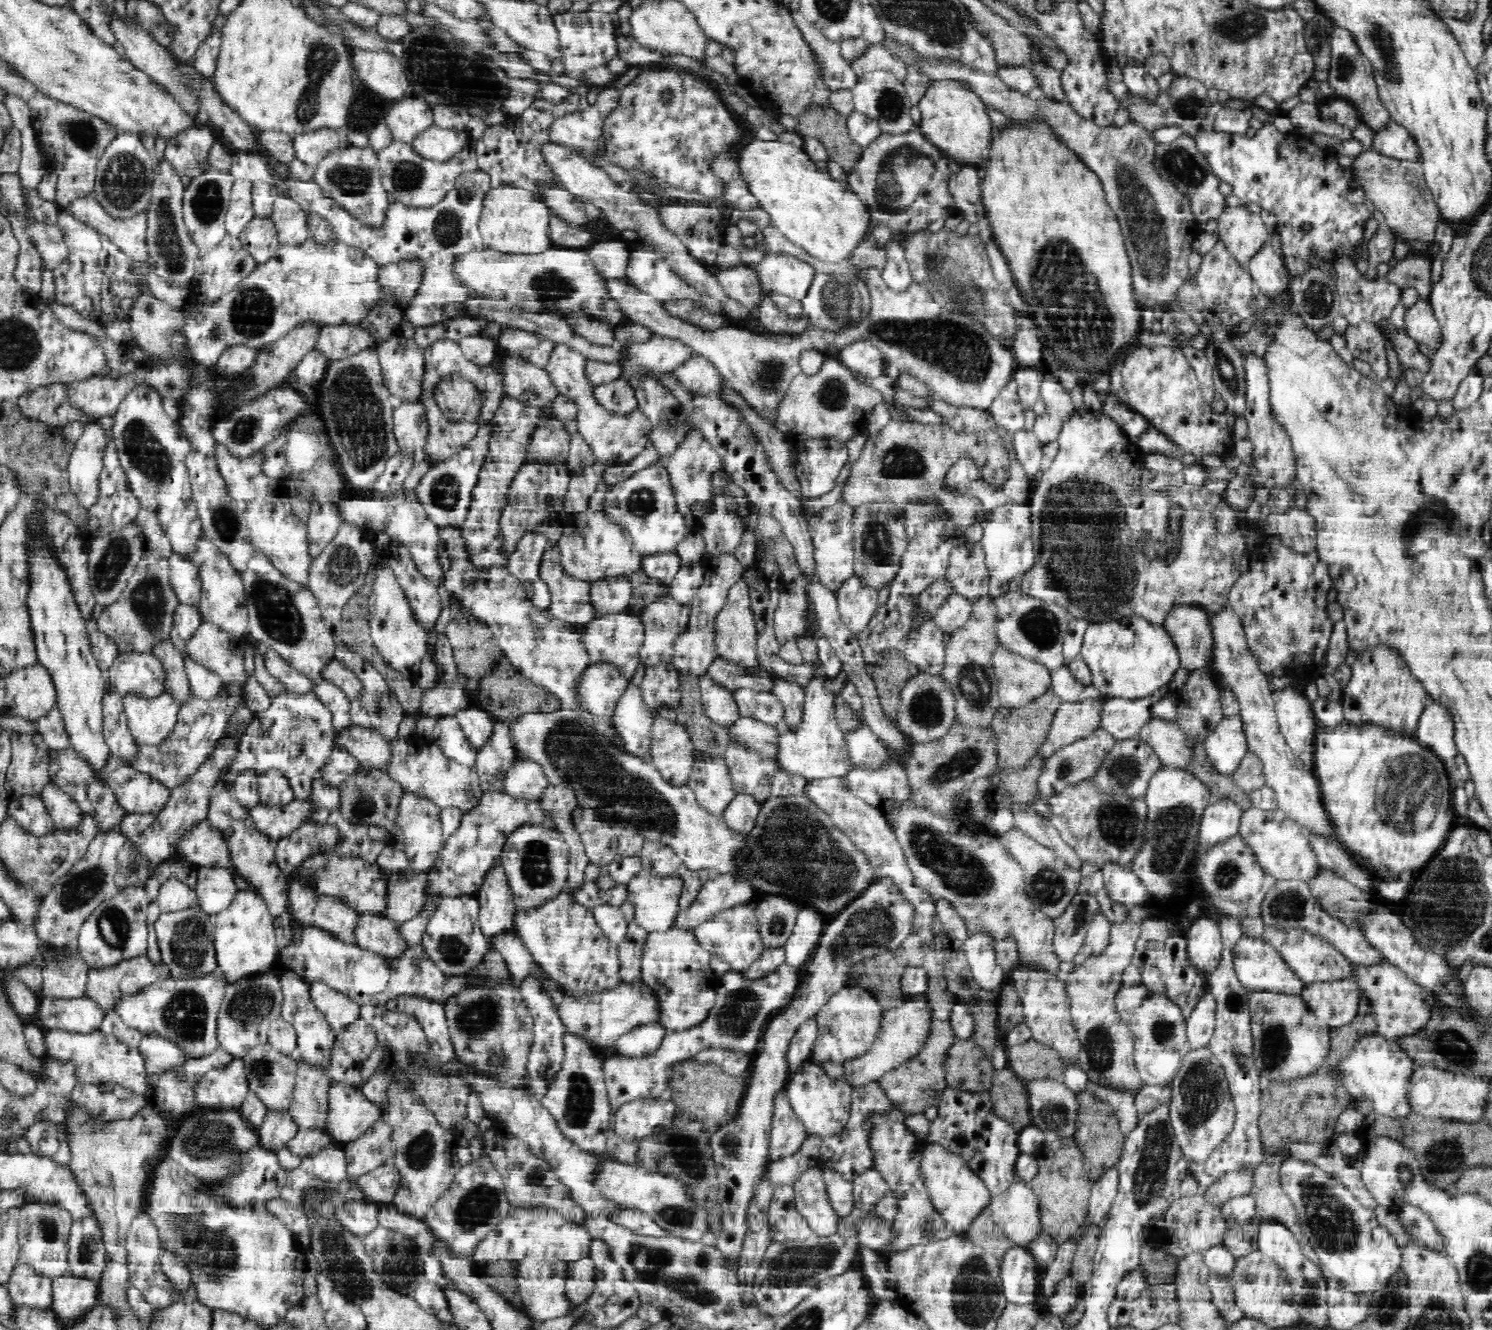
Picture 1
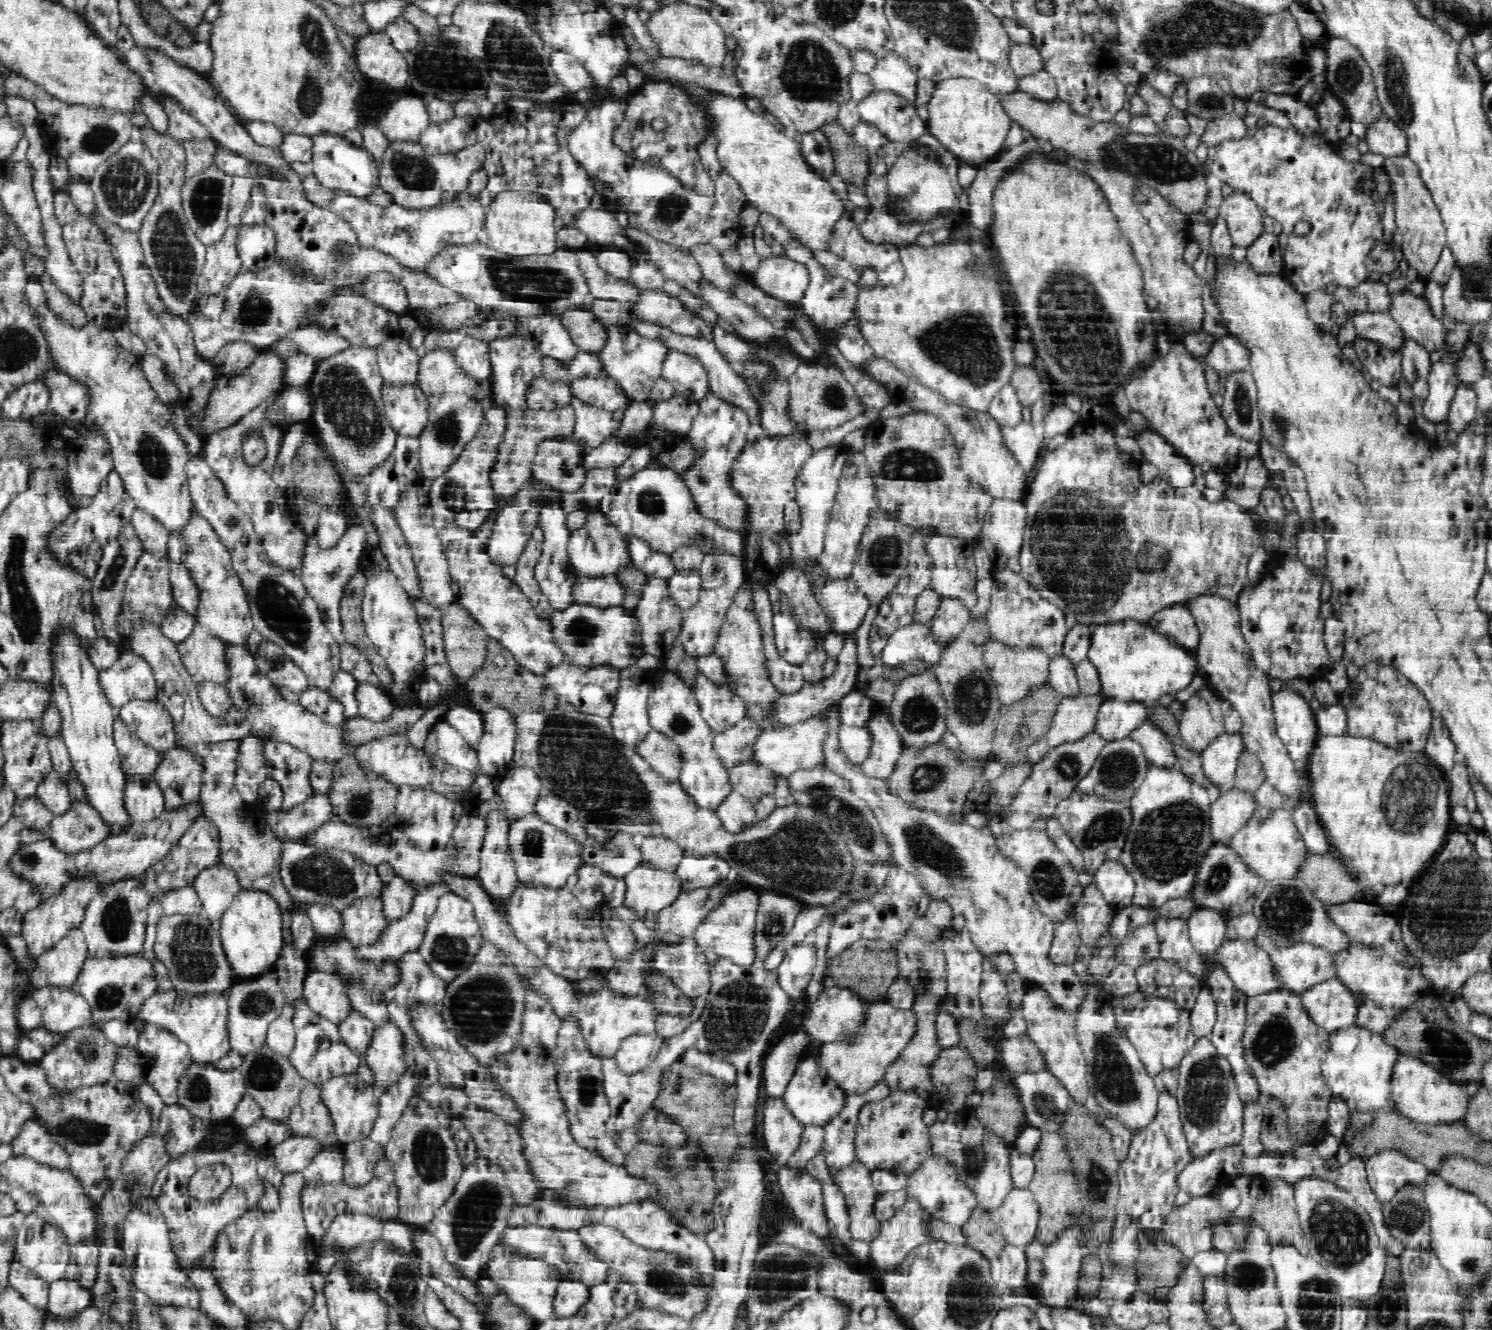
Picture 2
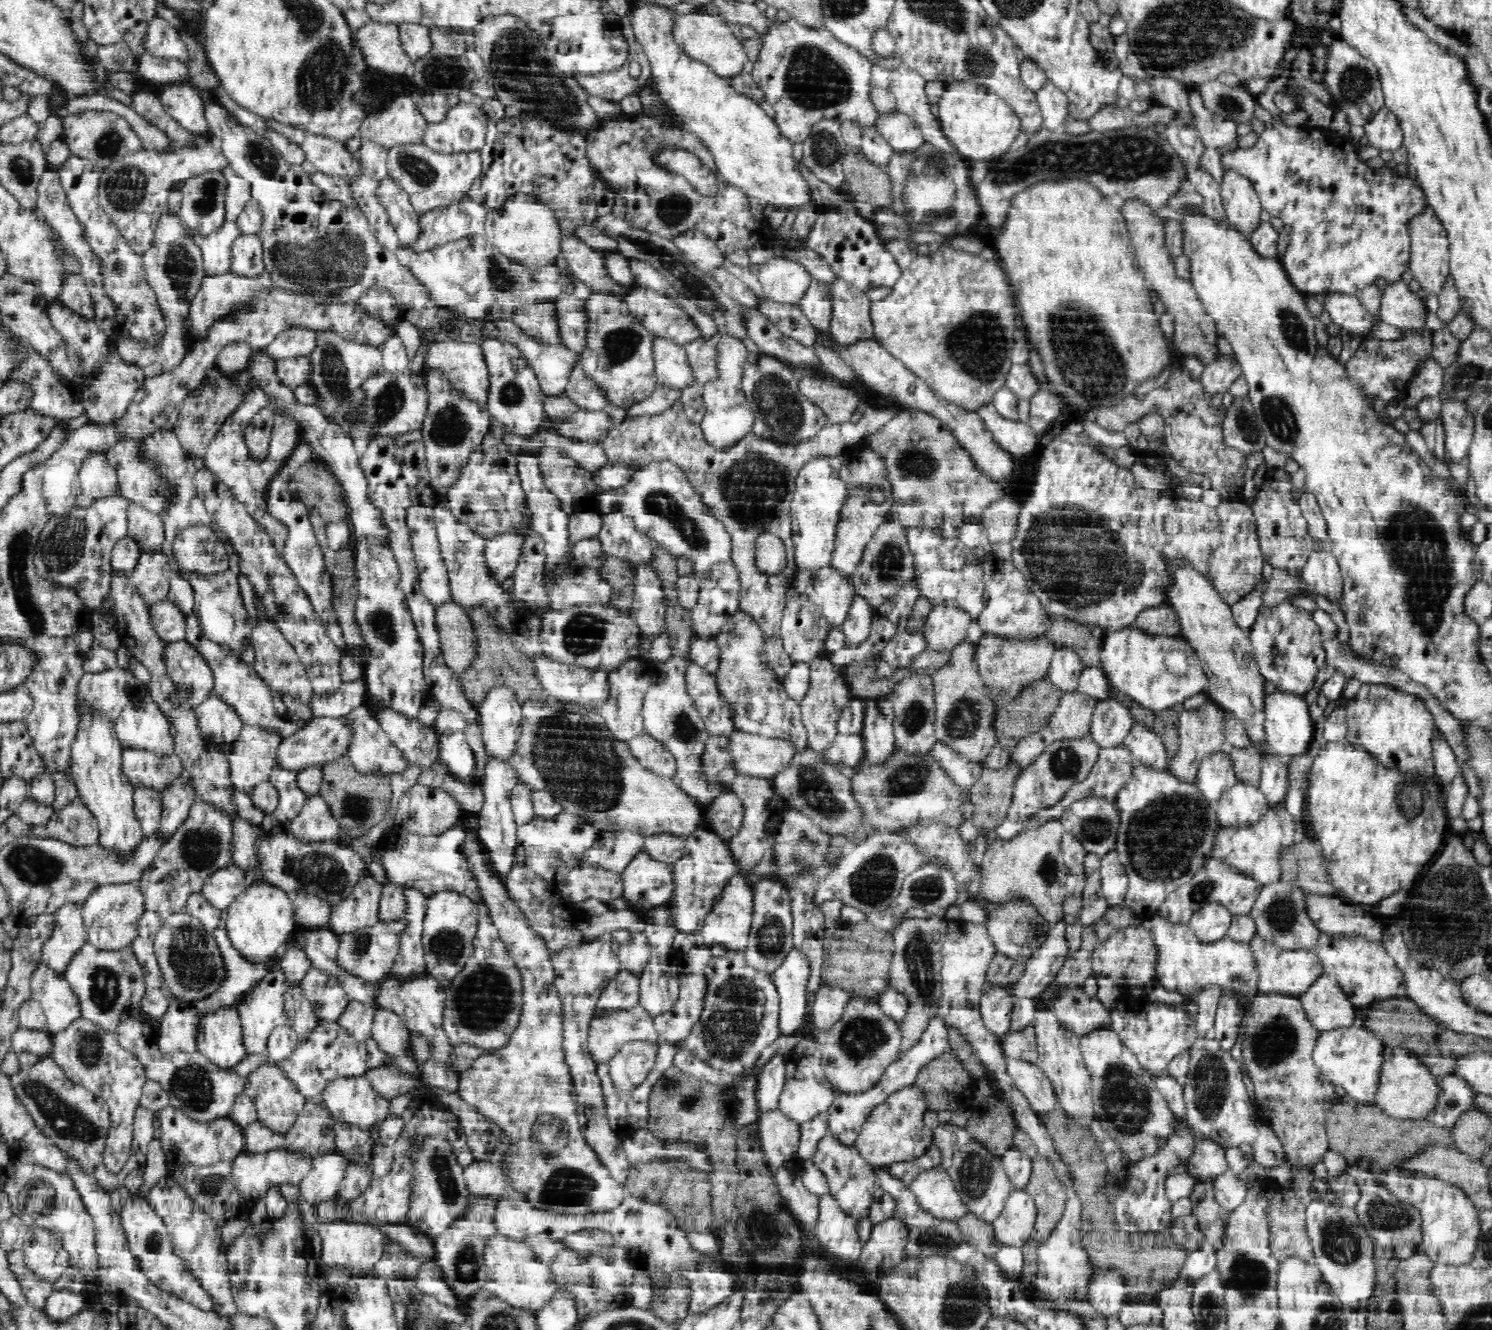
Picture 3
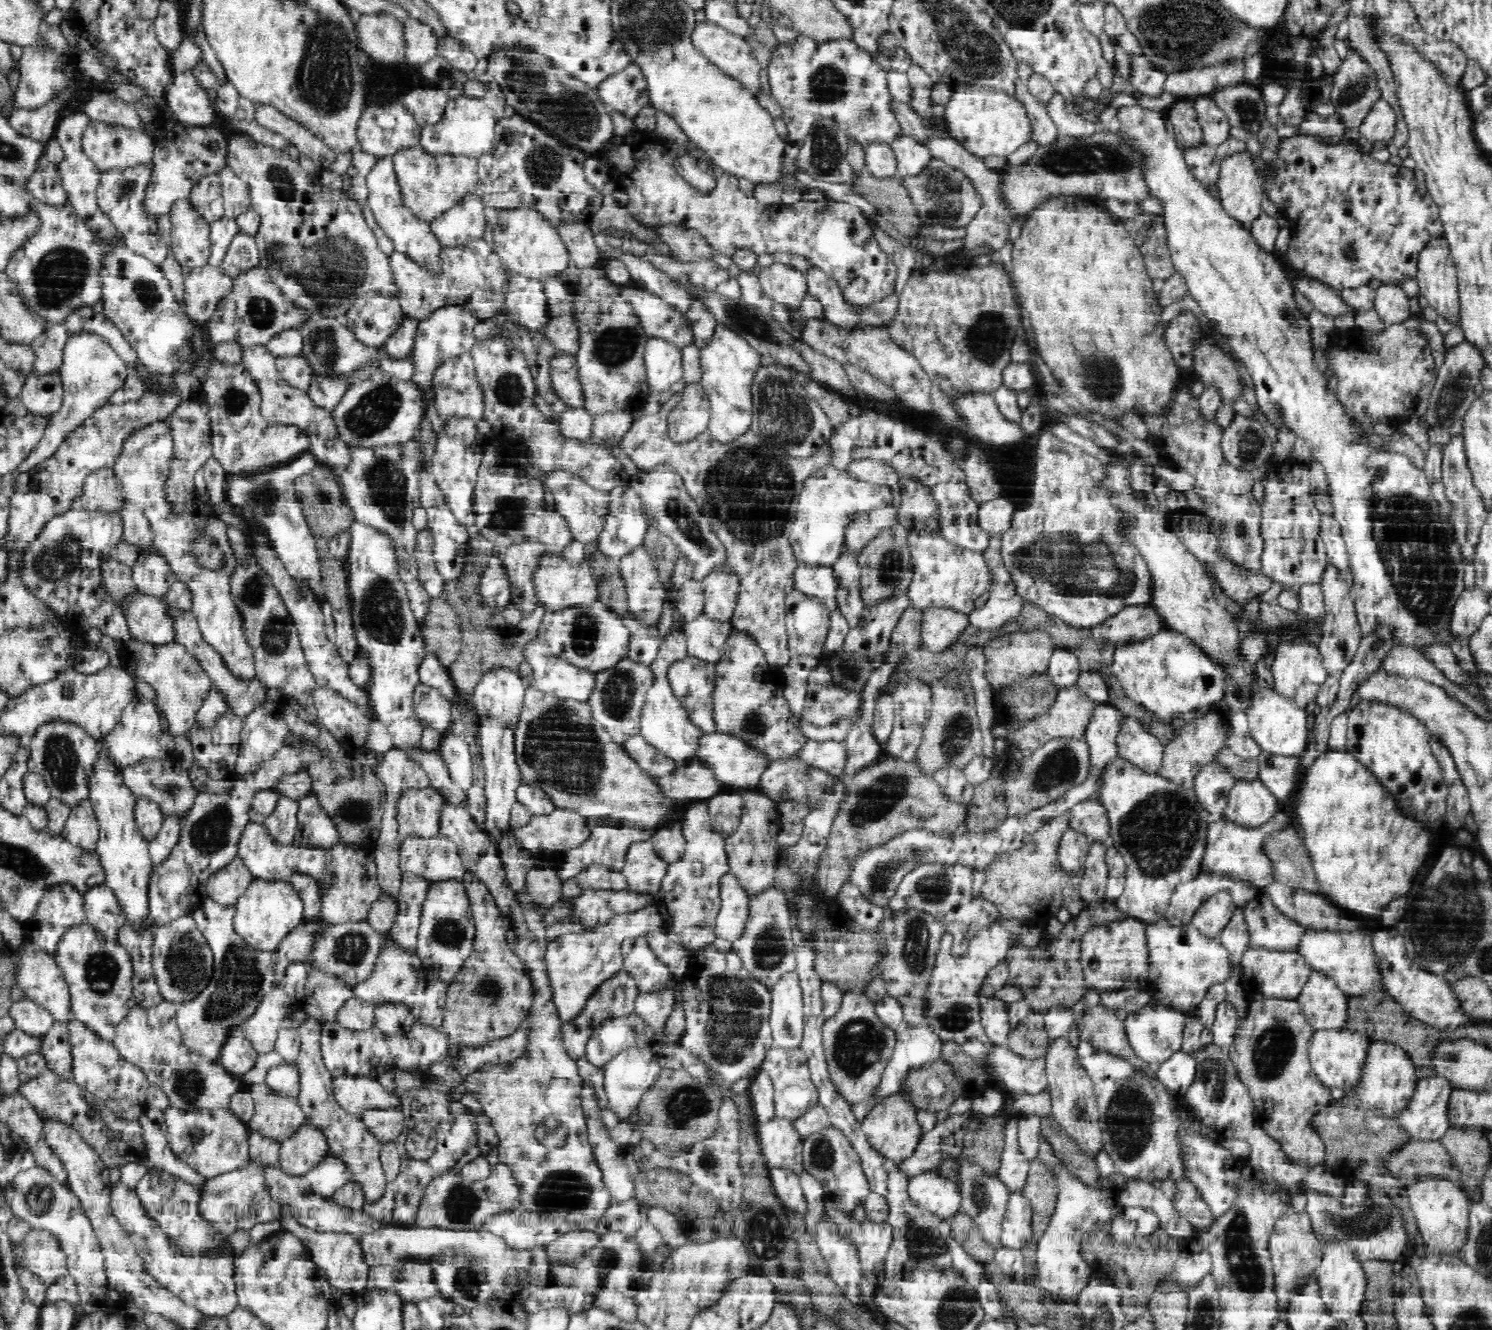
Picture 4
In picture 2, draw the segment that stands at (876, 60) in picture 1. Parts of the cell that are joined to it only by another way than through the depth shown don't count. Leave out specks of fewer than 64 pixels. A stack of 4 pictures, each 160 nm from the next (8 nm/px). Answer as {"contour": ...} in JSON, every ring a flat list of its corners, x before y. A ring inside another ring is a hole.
{"contour":[[895,53,880,59,878,66,874,68,874,72,870,72,869,77,877,90,887,90,887,92,903,98,907,104,916,106,918,77,910,65]]}

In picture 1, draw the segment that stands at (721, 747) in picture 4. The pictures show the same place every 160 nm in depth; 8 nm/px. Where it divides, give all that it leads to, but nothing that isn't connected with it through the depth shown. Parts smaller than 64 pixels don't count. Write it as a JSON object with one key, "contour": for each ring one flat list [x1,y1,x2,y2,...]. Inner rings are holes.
{"contour":[[818,672,818,676,806,686,806,700,802,718,794,728,781,728,776,740,776,758,780,771,802,776,806,781,828,777,846,777,853,769,844,747,844,734,834,717,834,695,825,691,823,682,827,676]]}

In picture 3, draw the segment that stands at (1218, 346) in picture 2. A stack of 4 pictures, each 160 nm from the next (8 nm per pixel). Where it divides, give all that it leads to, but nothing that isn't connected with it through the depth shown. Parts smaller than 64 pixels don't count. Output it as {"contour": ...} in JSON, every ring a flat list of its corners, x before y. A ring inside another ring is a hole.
{"contour":[[1228,355,1218,356,1216,362,1203,366,1201,376,1202,387,1208,397,1216,396,1227,392,1234,384,1234,380,1242,374,1240,364]]}

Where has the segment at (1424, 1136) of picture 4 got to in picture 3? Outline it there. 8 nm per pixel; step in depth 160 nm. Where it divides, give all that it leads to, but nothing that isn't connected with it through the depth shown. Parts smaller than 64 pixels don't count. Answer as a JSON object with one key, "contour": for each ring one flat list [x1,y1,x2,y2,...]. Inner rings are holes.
{"contour":[[1447,1075,1438,1080,1435,1105,1422,1119,1438,1128,1449,1129,1463,1112,1472,1108,1474,1093,1465,1080]]}

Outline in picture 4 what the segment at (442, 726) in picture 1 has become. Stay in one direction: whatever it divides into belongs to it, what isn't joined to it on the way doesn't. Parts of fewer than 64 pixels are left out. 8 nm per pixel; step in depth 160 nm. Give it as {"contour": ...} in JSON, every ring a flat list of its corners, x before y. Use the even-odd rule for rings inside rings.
{"contour":[[445,734,439,752,448,768,450,779,459,788,468,791,474,783,471,746,460,737]]}

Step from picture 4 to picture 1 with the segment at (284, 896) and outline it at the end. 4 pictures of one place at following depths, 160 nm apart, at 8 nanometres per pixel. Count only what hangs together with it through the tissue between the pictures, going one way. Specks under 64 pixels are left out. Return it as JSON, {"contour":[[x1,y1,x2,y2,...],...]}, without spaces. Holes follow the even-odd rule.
{"contour":[[239,890,230,906,211,918,214,924,218,972,228,983,251,978,253,975,273,973,278,969,279,948,274,917,270,914,268,903,258,893]]}

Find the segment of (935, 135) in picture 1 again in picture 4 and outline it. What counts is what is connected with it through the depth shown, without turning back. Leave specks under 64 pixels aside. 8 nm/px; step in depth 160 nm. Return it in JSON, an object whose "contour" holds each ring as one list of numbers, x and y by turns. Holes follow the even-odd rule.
{"contour":[[964,86,945,104,950,136,976,156,1008,156,1032,141,1032,121,1024,103,1014,95,988,86]]}

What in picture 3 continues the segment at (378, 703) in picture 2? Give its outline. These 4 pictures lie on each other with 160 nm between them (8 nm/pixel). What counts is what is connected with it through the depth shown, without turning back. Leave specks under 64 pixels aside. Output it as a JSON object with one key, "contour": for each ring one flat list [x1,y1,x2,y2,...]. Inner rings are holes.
{"contour":[[369,696,366,702,372,707,392,745,400,750,406,767,418,766,420,770,426,771,441,762,439,735,434,728,421,726,416,718,406,718,391,710,377,710]]}

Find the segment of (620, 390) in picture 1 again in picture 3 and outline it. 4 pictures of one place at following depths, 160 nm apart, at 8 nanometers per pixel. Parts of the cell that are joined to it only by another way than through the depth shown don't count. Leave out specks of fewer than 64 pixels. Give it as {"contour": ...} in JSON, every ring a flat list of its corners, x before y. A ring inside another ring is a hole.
{"contour":[[580,362,574,364,565,387,566,397,574,402,580,409,586,411,602,410,608,407,604,395,600,393,598,385,594,385,586,374]]}

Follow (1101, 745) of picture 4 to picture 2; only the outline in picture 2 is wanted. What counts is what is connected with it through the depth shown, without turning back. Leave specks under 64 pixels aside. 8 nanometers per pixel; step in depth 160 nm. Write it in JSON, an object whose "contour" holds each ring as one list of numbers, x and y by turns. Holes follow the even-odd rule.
{"contour":[[1104,698,1099,706,1094,732,1106,743,1129,738,1130,732,1134,732,1147,719,1150,707,1151,704,1144,702]]}

